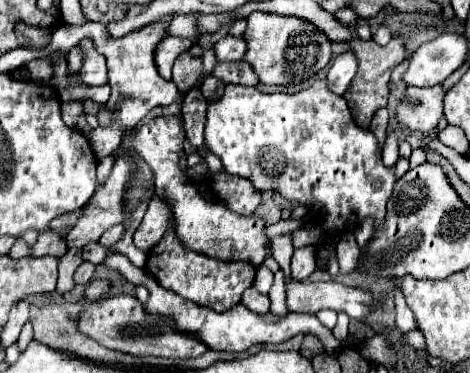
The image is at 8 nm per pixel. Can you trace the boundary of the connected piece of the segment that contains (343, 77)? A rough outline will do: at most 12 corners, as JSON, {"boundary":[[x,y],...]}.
{"boundary":[[345,50],[327,72],[329,88],[343,94],[357,72],[353,50]]}

